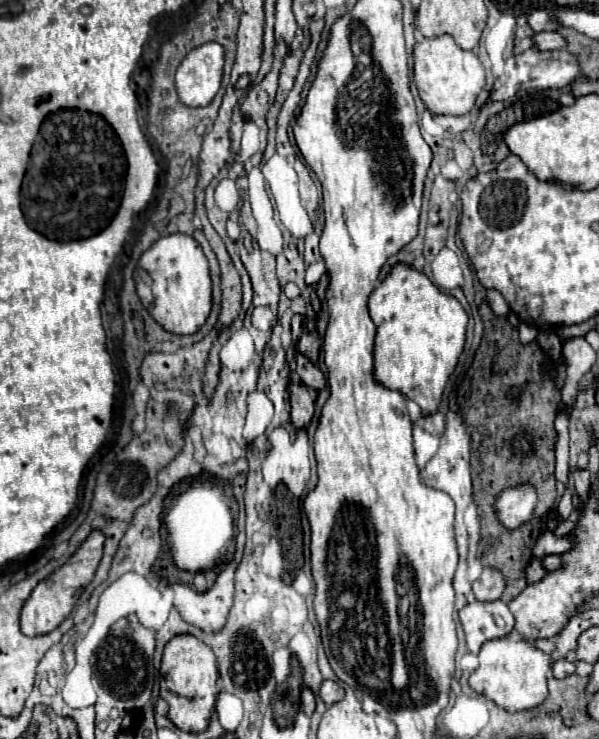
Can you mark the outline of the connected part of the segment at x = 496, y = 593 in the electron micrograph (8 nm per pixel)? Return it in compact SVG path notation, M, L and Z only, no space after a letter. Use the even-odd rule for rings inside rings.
M485 567L481 577L473 583L473 593L477 601L499 601L505 591L505 577L501 571Z

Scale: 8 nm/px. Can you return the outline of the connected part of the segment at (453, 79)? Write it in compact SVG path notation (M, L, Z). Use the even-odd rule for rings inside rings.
M439 35L433 39L421 39L413 47L413 81L425 107L435 115L465 115L471 111L477 93L485 87L485 67L473 51L463 51L451 35Z

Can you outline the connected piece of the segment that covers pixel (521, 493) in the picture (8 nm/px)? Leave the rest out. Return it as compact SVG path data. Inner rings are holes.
M521 483L521 485L509 487L499 495L499 499L495 503L497 517L505 527L521 525L527 519L531 519L535 503L537 503L537 493L531 483Z

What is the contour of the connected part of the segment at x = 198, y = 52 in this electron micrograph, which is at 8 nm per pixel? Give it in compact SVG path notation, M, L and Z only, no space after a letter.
M205 43L193 49L177 67L175 87L185 107L207 107L221 87L223 47Z

